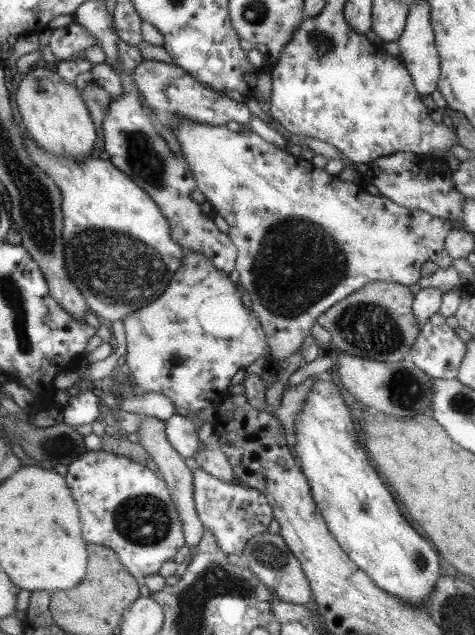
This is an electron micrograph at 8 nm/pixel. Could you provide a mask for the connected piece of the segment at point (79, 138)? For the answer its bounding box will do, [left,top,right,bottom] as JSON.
[16,66,96,160]

